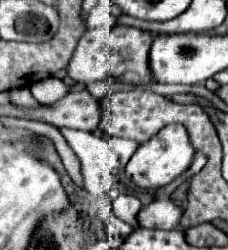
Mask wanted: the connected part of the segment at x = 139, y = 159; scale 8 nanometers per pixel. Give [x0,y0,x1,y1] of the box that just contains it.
[125,124,195,188]

